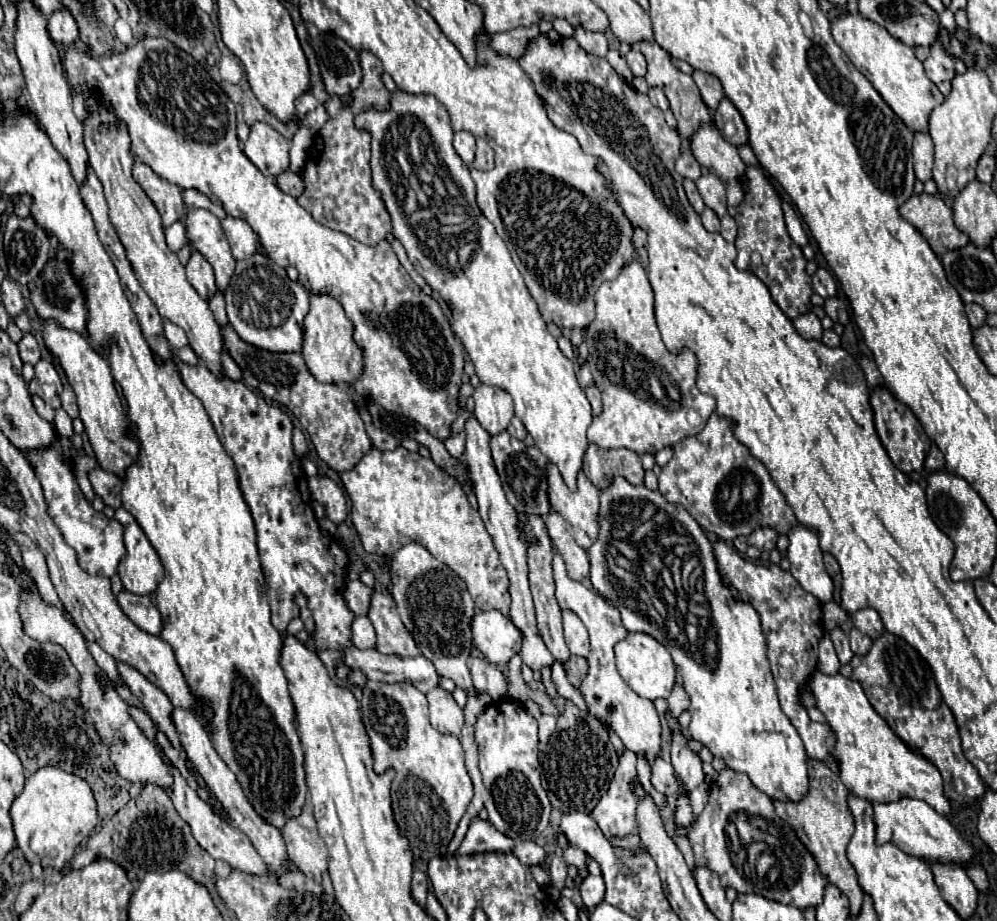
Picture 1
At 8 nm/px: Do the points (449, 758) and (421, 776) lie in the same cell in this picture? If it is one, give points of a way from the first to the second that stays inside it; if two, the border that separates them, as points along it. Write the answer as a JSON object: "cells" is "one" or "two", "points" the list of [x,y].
{"cells":"one","points":[[438,767]]}

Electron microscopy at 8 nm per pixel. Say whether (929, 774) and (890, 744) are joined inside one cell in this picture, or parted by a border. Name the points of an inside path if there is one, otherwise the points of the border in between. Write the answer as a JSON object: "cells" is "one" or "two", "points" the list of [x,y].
{"cells":"one","points":[[928,770],[907,758]]}

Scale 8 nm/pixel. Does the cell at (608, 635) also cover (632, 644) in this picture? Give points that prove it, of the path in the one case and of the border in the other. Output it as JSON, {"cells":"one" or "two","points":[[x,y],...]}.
{"cells":"two","points":[[628,632],[627,636],[614,646],[617,671],[623,678],[623,681],[637,695],[653,701]]}

